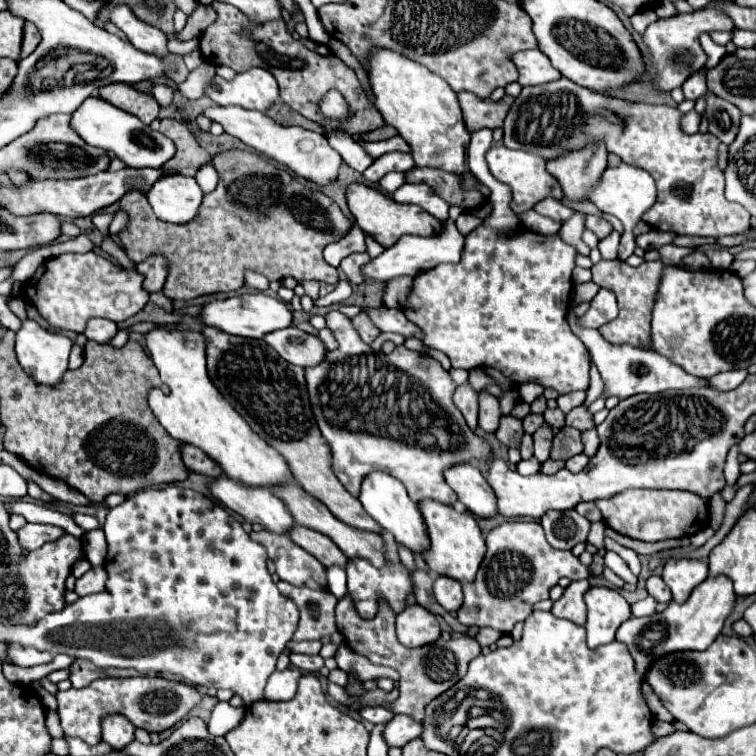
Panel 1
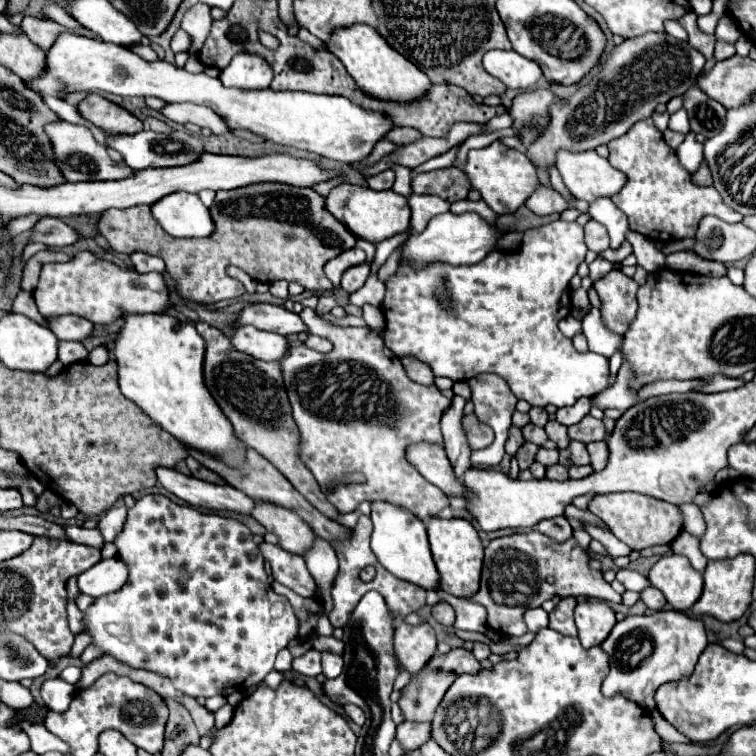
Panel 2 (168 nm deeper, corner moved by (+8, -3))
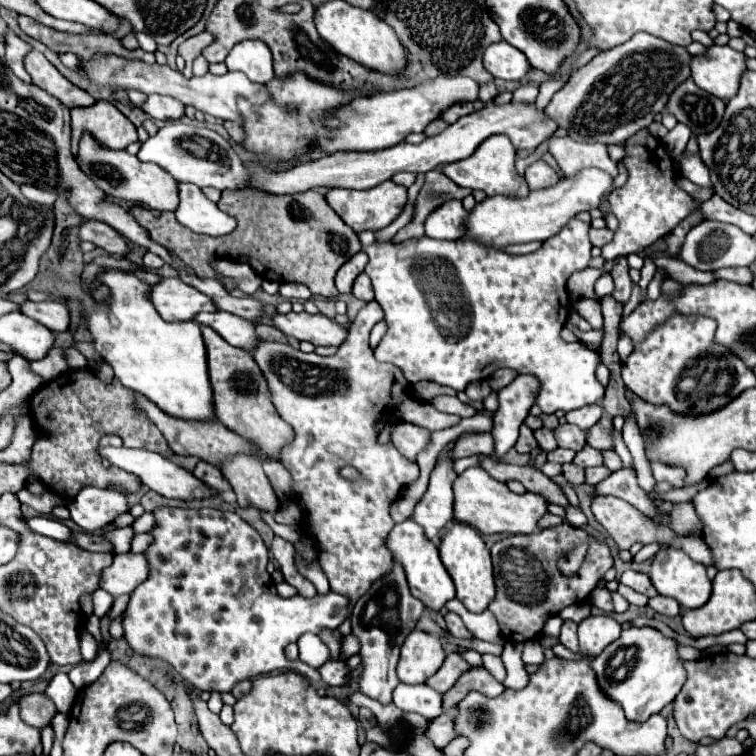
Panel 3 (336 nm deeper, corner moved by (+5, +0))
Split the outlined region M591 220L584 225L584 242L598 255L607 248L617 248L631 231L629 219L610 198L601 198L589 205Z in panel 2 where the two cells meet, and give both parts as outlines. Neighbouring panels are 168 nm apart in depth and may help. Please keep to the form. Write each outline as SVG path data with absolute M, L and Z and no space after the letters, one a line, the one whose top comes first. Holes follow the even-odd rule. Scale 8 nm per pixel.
M601 198L591 203L588 208L591 219L597 220L607 228L610 236L610 247L621 246L626 240L627 233L631 231L627 215L619 210L610 198Z
M595 219L589 220L584 225L584 242L588 250L592 250L600 255L607 248L610 248L610 236L607 228Z

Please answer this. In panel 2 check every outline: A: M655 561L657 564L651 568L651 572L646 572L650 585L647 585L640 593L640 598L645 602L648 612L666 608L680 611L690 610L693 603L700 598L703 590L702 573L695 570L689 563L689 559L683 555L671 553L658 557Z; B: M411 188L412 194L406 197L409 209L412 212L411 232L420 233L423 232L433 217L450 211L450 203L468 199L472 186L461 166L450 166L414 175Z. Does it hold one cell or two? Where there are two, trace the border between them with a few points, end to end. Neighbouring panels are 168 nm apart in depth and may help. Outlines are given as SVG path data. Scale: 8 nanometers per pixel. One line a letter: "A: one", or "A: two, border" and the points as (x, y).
A: two, border (650, 585), (656, 587), (662, 593), (669, 607)
B: two, border (412, 192), (438, 195), (449, 203)

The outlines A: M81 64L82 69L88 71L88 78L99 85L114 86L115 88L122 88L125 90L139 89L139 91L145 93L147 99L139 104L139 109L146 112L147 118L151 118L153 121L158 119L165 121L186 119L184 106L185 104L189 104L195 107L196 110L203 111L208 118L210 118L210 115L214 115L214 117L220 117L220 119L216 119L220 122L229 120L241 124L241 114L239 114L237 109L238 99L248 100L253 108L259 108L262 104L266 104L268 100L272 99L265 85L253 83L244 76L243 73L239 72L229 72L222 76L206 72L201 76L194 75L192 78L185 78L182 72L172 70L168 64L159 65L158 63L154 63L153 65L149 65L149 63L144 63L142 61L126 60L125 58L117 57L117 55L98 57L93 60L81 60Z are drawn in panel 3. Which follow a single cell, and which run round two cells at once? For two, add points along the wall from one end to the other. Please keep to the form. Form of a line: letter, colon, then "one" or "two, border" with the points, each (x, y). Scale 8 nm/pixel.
A: two, border (147, 96), (153, 93), (166, 94), (178, 98), (184, 104)

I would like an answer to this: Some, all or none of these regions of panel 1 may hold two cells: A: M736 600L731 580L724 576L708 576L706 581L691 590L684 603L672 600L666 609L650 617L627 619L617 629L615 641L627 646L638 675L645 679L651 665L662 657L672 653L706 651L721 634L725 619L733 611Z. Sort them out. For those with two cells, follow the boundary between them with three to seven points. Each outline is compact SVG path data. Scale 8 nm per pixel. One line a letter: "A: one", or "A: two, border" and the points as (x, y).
A: one

